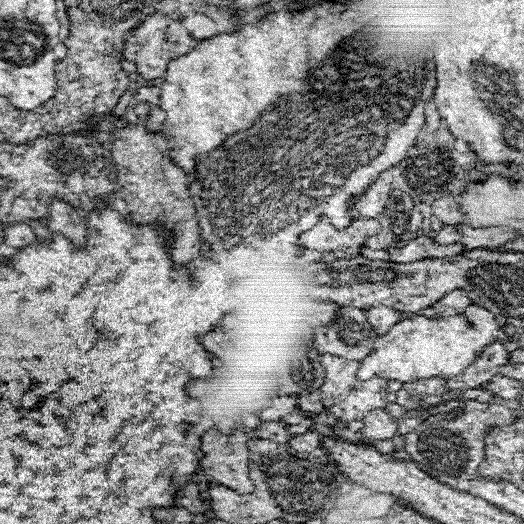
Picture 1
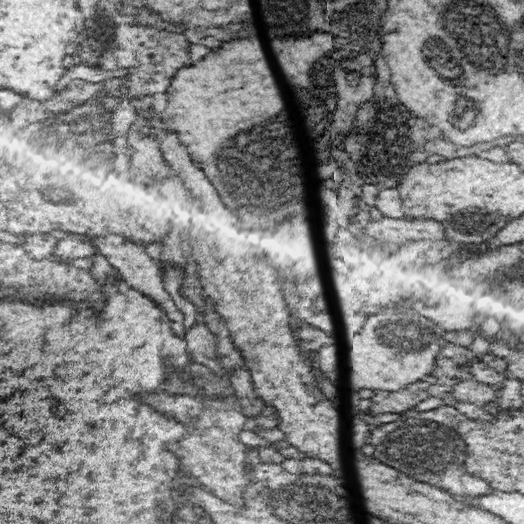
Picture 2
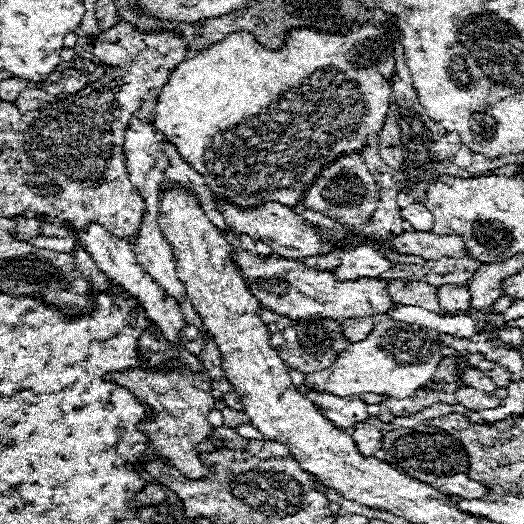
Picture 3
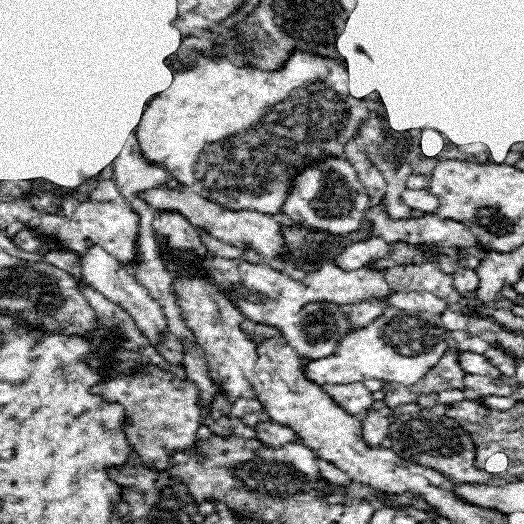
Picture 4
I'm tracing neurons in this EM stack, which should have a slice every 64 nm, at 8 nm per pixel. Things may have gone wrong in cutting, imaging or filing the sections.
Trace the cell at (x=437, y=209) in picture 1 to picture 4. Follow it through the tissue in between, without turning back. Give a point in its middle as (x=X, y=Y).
(x=422, y=200)

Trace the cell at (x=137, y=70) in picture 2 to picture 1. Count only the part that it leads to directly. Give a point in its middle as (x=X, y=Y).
(x=158, y=41)

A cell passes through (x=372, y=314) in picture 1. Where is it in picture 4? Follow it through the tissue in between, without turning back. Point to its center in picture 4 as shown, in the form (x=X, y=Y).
(x=361, y=316)

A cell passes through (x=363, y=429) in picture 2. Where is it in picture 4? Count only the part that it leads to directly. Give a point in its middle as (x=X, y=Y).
(x=376, y=428)

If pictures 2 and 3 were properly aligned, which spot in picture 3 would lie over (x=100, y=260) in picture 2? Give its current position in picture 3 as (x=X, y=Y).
(x=74, y=242)

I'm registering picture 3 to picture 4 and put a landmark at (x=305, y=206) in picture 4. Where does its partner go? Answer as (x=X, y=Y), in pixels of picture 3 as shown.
(x=315, y=194)

